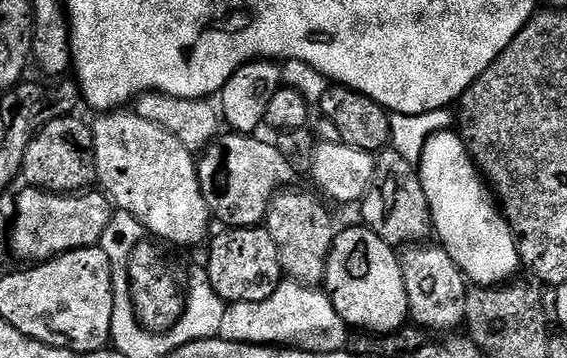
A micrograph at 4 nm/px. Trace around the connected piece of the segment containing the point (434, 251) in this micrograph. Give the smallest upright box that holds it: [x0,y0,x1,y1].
[401,242,469,334]

